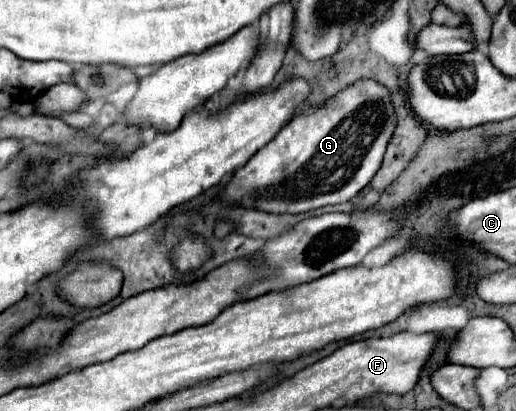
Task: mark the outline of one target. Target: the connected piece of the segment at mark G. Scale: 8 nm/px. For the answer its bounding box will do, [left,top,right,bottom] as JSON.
[224,80,396,214]

